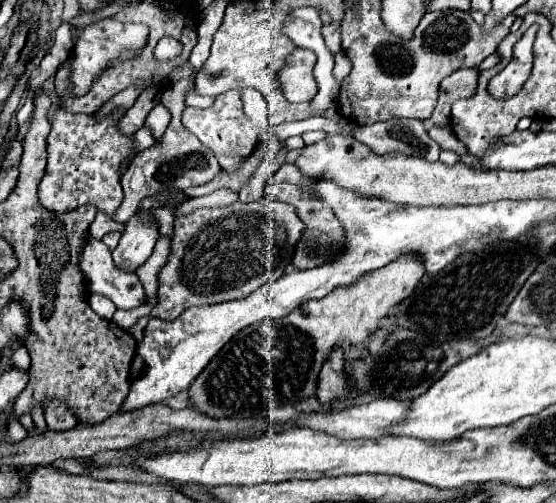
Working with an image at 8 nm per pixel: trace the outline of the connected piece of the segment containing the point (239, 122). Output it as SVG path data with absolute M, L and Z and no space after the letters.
M238 89L229 90L216 98L210 109L184 109L182 125L196 135L212 153L216 155L220 167L228 173L236 173L244 159L254 151L254 125L248 121L242 109L241 93Z

